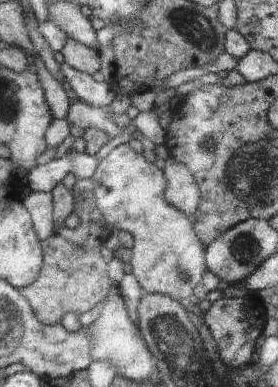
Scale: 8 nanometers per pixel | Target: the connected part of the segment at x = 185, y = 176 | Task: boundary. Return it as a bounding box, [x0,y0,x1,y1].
[161,157,202,217]

